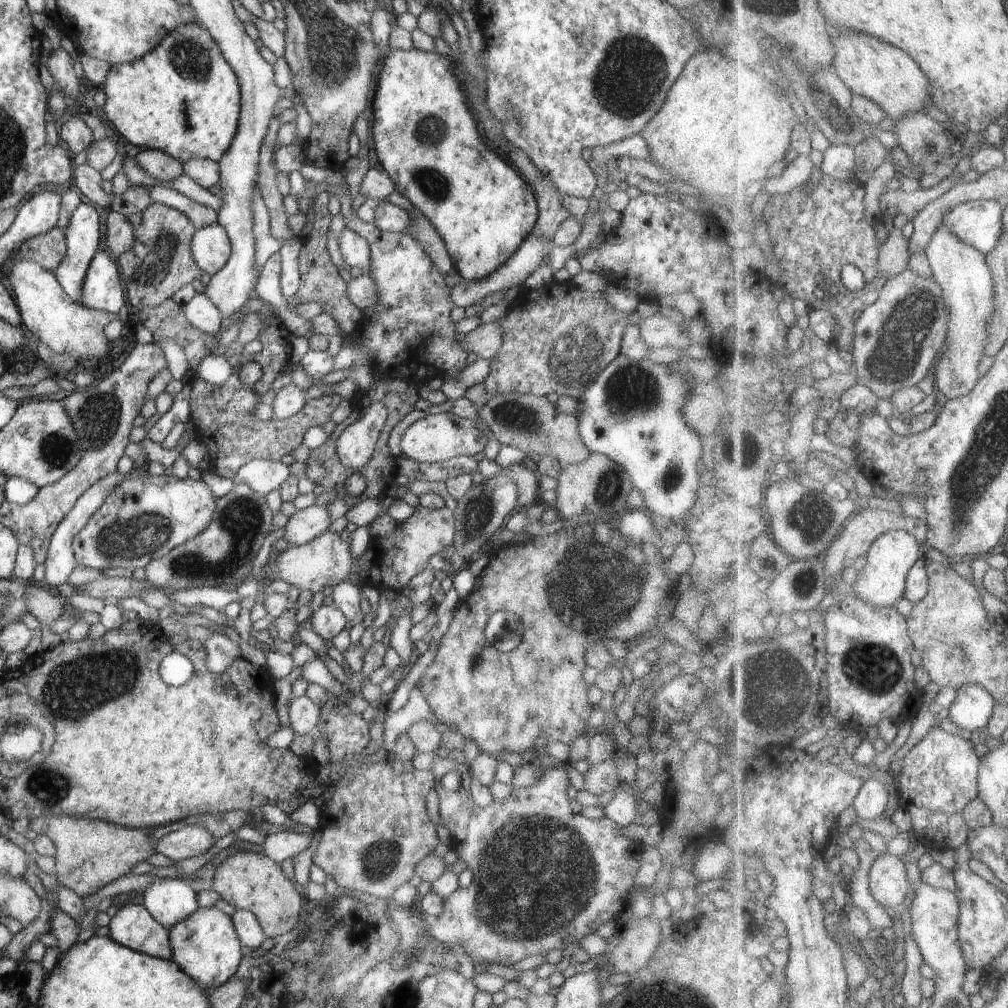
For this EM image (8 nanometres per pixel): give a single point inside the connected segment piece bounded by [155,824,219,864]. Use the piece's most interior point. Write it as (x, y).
(191, 841)

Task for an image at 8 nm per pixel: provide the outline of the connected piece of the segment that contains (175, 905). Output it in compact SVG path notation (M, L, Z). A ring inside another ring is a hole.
M156 876L156 882L146 892L143 892L141 898L144 902L141 903L150 916L164 926L164 928L172 928L178 922L182 922L183 918L194 914L198 910L197 892L194 892L184 880L181 878L171 879L170 877L159 878Z

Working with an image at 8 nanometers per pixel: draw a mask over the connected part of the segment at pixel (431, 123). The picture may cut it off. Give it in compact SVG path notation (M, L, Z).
M412 47L410 50L390 49L383 58L383 68L378 74L378 83L373 93L371 105L374 114L372 120L372 140L374 140L374 152L382 168L388 173L388 176L398 188L398 192L410 200L414 208L424 215L437 230L442 237L446 250L454 263L454 268L464 280L474 282L475 280L484 280L488 278L492 272L496 272L500 266L506 264L506 261L514 254L515 250L520 248L524 238L532 233L532 229L538 218L538 205L535 194L533 193L533 185L529 183L522 174L518 172L513 162L506 162L506 158L502 158L500 154L496 154L492 148L488 148L488 144L482 140L480 132L478 132L478 122L472 114L472 110L468 108L466 94L460 86L460 80L454 74L454 62L446 55L439 53L429 53Z

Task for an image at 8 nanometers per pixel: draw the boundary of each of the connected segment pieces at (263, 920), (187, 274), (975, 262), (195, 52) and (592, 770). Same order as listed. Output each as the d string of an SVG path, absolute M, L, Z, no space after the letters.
M240 850L231 854L212 879L212 890L237 909L250 911L258 919L264 937L276 938L298 924L304 905L304 894L295 881L288 880L279 863L261 853Z
M152 203L142 212L142 222L134 232L134 246L116 258L120 278L122 278L120 282L124 288L127 304L134 313L143 308L156 307L162 304L165 300L172 298L186 284L192 284L195 279L200 279L203 272L196 266L191 253L192 237L196 231L193 222L175 208Z
M939 226L928 249L935 272L935 279L944 288L944 297L950 308L950 330L945 352L936 364L935 383L948 401L968 398L981 381L980 362L986 356L989 345L990 322L997 313L997 286L989 258L978 248L964 242L948 226Z
M186 22L186 24L178 26L176 30L172 30L162 42L158 43L158 46L156 46L154 50L151 50L148 54L144 54L142 58L138 58L138 60L134 60L134 62L129 62L128 64L112 66L112 70L108 72L108 76L102 88L106 94L106 102L102 110L104 110L108 122L111 122L112 126L114 126L113 136L125 138L129 146L134 145L141 150L160 150L160 152L169 154L172 158L176 158L176 160L179 160L182 164L193 158L218 161L224 156L226 150L230 148L230 144L232 144L232 140L234 140L234 136L236 136L241 110L240 98L242 98L242 96L240 96L238 76L236 76L232 66L230 66L224 56L222 56L220 47L217 42L214 42L214 38L210 36L210 32L203 26L194 24L194 22Z
M611 758L591 765L584 773L583 789L597 796L614 791L620 780L619 767L620 764L613 762Z

